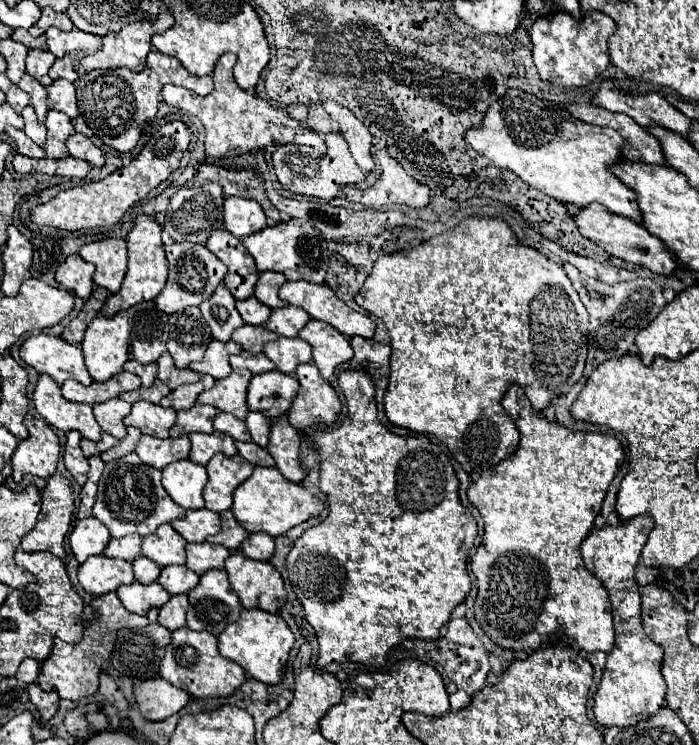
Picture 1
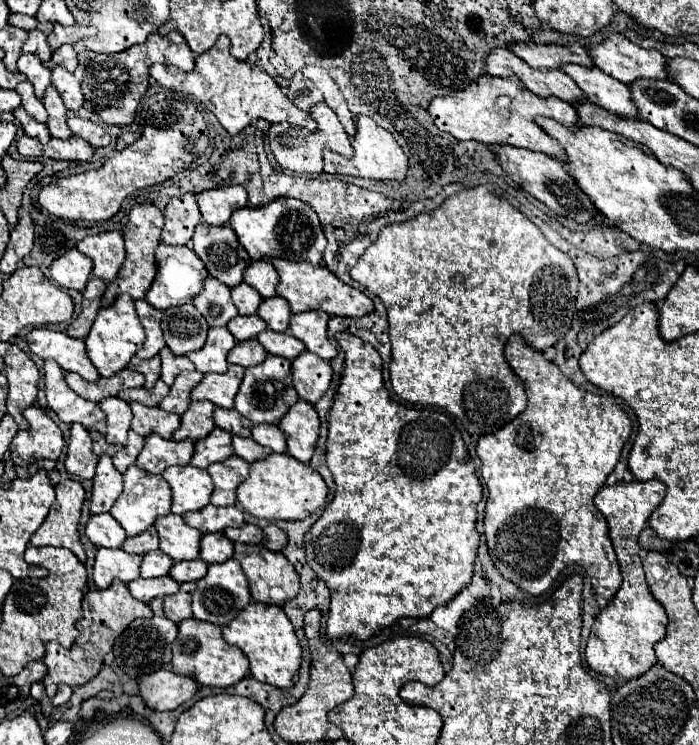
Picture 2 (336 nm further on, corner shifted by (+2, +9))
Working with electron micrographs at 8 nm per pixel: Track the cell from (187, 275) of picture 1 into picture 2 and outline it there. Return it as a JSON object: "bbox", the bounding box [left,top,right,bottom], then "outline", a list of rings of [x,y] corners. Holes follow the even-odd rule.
{"bbox":[145,243,207,309],"outline":[[[159,243],[159,247],[155,251],[155,263],[157,263],[157,275],[155,275],[155,281],[145,295],[145,301],[149,305],[153,305],[155,309],[169,309],[173,305],[191,303],[193,297],[201,291],[201,283],[207,279],[205,265],[197,259],[195,251],[187,245],[175,247],[175,245]]]}

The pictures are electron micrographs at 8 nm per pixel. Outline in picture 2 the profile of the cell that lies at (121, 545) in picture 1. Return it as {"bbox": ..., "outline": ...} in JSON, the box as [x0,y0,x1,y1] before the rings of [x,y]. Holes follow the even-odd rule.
{"bbox":[123,527,159,555],"outline":[[[149,527],[147,531],[143,531],[137,537],[127,537],[123,543],[123,549],[127,553],[139,553],[139,555],[145,555],[147,551],[159,549],[159,537],[157,537],[155,527]]]}

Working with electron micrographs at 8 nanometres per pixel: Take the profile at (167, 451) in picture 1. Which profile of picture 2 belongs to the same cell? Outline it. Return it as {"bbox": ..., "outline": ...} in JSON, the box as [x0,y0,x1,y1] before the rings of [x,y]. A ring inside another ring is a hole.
{"bbox":[137,433,193,473],"outline":[[[157,433],[145,437],[145,447],[137,457],[137,467],[147,473],[163,473],[169,465],[187,465],[193,457],[193,441],[161,439]]]}

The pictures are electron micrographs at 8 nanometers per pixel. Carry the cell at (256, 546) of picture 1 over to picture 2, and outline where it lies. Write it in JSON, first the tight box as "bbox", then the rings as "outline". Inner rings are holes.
{"bbox":[263,525,287,551],"outline":[[[269,525],[263,529],[265,533],[265,539],[263,539],[263,545],[269,549],[269,551],[283,551],[283,547],[287,545],[287,533],[283,529],[279,529],[277,525]]]}

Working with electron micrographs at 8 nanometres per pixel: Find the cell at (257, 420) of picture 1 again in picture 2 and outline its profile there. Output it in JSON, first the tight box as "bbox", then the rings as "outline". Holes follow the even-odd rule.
{"bbox":[253,425,287,453],"outline":[[[253,425],[253,441],[257,441],[263,447],[273,449],[275,453],[285,453],[287,445],[285,445],[285,437],[281,433],[281,429],[277,425]]]}

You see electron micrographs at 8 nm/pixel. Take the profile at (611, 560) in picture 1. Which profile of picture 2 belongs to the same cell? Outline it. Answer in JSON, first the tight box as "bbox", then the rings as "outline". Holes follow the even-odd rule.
{"bbox":[585,479,667,681],"outline":[[[651,479],[651,481],[631,481],[631,483],[617,481],[615,485],[603,485],[595,495],[595,505],[609,523],[609,535],[619,559],[619,567],[623,571],[623,583],[615,593],[615,597],[595,617],[585,647],[585,659],[593,671],[609,675],[617,681],[637,679],[639,675],[649,671],[657,663],[653,643],[665,637],[667,613],[647,587],[643,575],[643,563],[639,557],[641,549],[637,543],[641,529],[647,525],[649,515],[663,501],[665,491],[667,487],[663,481]]]}

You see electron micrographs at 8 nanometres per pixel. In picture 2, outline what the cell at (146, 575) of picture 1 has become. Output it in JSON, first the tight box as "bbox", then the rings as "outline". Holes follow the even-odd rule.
{"bbox":[141,549,173,577],"outline":[[[161,549],[157,551],[149,551],[143,555],[143,563],[141,563],[141,577],[163,577],[169,573],[173,565],[173,559],[167,557]]]}

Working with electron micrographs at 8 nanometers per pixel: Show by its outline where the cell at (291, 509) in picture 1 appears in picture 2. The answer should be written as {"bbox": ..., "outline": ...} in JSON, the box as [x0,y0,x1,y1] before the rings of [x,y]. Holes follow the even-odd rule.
{"bbox":[237,453,327,521],"outline":[[[271,453],[265,459],[253,461],[249,467],[249,477],[237,489],[239,505],[247,513],[269,521],[305,519],[325,503],[325,497],[327,497],[327,485],[323,477],[311,465],[297,461],[289,453],[283,455]]]}

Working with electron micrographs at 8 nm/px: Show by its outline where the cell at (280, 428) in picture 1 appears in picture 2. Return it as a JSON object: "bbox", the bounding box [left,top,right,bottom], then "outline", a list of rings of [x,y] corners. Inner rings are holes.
{"bbox":[279,399,319,463],"outline":[[[299,399],[285,413],[285,419],[281,419],[279,429],[285,433],[287,453],[301,463],[309,463],[319,439],[319,417],[315,407]]]}

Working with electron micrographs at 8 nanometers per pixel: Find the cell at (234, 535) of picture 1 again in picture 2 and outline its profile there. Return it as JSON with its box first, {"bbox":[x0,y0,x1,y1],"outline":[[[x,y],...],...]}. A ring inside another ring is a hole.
{"bbox":[223,523,263,543],"outline":[[[245,523],[245,525],[239,527],[239,529],[229,527],[229,529],[225,529],[223,533],[225,533],[233,543],[235,543],[235,541],[241,541],[241,543],[261,543],[261,541],[263,541],[263,531],[261,531],[257,525],[249,525],[249,523]]]}

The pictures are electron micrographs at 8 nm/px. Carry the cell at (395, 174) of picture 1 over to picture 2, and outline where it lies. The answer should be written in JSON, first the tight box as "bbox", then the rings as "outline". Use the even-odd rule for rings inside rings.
{"bbox":[325,115,407,181],"outline":[[[357,115],[355,117],[357,123],[357,133],[351,139],[353,151],[355,155],[351,159],[341,157],[329,149],[325,149],[325,173],[341,173],[341,175],[355,175],[355,177],[365,177],[365,179],[395,179],[395,181],[403,181],[405,173],[407,173],[407,155],[403,153],[403,149],[399,147],[399,143],[395,141],[395,137],[385,131],[383,127],[379,127],[371,117],[367,115]]]}

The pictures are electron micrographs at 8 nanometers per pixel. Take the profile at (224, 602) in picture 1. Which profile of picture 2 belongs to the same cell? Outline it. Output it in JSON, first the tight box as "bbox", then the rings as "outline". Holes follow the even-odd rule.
{"bbox":[193,559,251,625],"outline":[[[229,559],[225,563],[209,565],[207,575],[197,583],[197,591],[193,595],[193,617],[213,623],[213,625],[227,625],[235,615],[251,601],[249,583],[241,569],[241,565],[235,559]]]}

